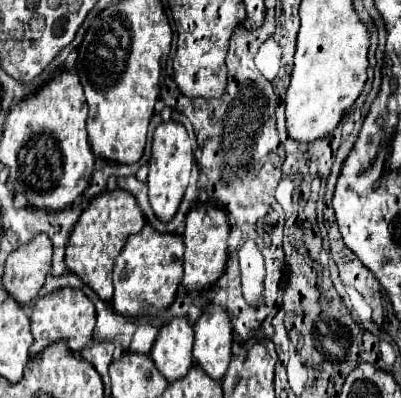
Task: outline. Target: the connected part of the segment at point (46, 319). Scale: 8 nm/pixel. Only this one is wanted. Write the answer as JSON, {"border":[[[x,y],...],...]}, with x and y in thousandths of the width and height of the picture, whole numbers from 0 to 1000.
{"border":[[[177,721],[137,726],[137,736],[122,736],[117,746],[97,751],[82,766],[77,837],[87,847],[87,862],[77,872],[77,887],[97,887],[122,862],[147,852],[167,852],[182,882],[202,882],[232,857],[232,827],[237,827],[237,771],[217,751],[217,741],[202,726],[177,726]]]}

